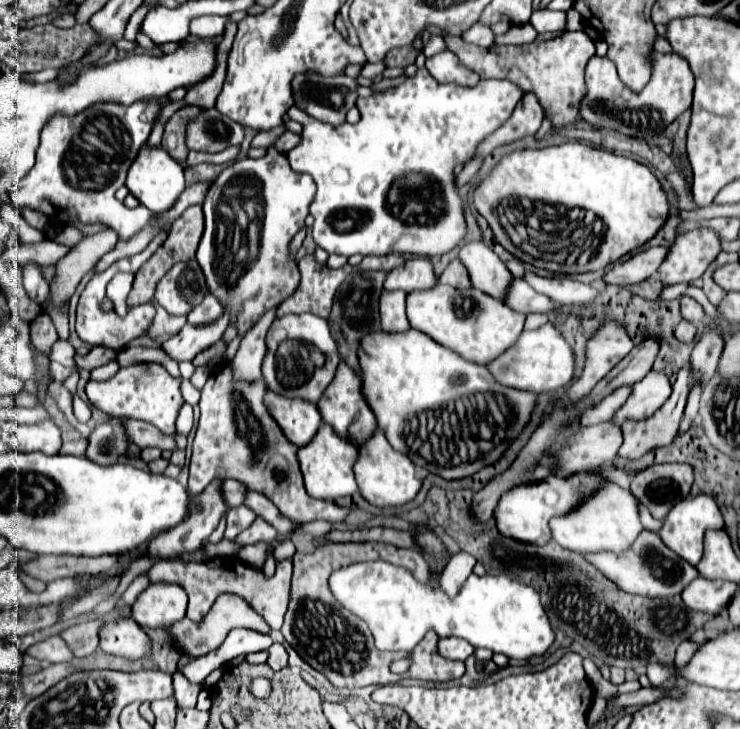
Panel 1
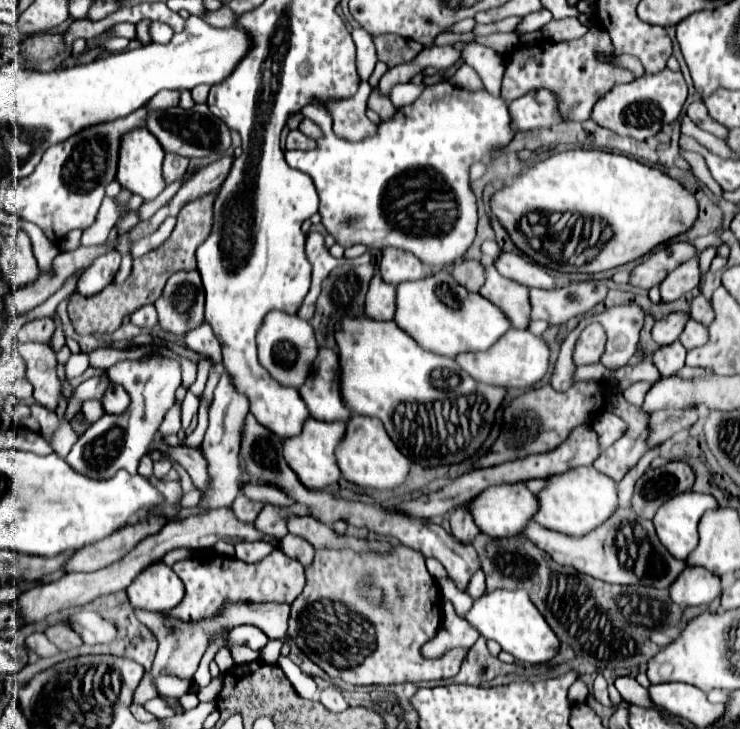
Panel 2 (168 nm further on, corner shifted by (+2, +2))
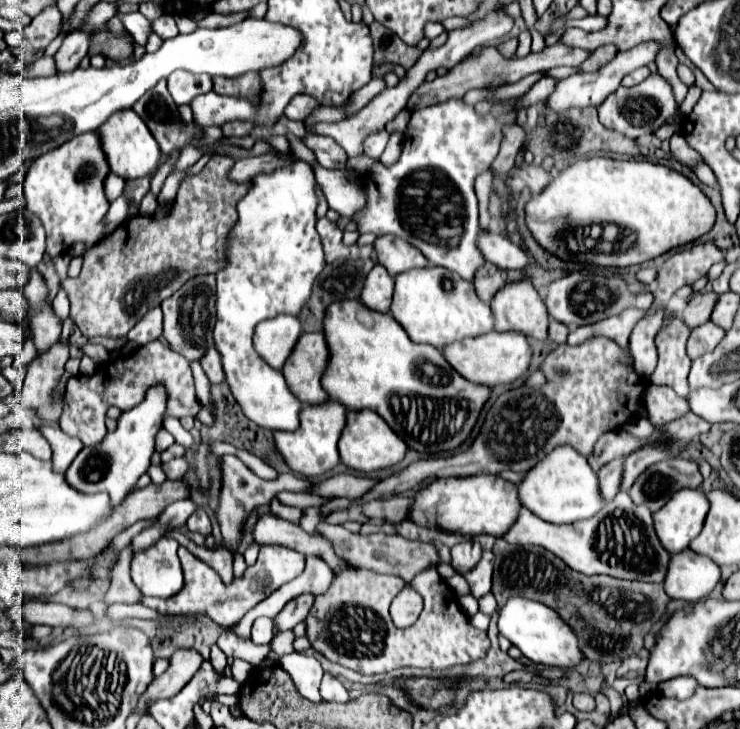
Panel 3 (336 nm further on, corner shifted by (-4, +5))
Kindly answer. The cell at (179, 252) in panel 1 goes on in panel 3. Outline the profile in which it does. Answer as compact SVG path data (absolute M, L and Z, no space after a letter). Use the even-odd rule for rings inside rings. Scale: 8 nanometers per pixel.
M212 155L198 175L188 175L180 181L172 213L168 213L168 217L156 221L152 215L134 215L130 217L130 227L126 219L84 253L82 273L76 279L64 279L60 283L70 301L70 319L84 337L126 337L132 325L136 325L148 309L158 307L164 299L176 293L184 281L224 269L224 241L228 241L228 233L232 231L232 225L236 225L236 201L248 193L248 183L228 181L228 169L232 169L234 163L236 159L228 155Z

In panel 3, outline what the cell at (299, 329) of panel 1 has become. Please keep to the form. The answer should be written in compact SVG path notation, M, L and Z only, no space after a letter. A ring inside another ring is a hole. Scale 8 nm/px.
M278 315L262 321L254 329L254 347L258 355L274 369L282 369L288 353L292 353L298 337L302 335L300 323L292 315Z

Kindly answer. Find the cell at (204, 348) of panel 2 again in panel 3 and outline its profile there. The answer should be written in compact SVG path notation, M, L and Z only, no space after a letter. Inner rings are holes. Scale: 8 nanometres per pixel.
M214 347L206 351L200 365L202 365L202 369L204 369L204 373L206 373L206 377L210 379L212 385L224 381L224 369L222 369L222 363L220 363L220 353Z

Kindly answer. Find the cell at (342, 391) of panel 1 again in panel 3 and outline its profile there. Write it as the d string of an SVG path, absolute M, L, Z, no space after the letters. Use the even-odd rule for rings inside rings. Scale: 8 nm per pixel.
M302 333L292 357L288 357L282 373L288 387L300 401L318 405L328 401L328 393L322 389L320 377L328 363L328 347L322 333Z

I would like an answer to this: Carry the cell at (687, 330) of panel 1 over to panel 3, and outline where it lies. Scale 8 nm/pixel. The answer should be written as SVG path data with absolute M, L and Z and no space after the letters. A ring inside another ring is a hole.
M712 321L692 329L690 333L690 339L688 339L688 345L686 345L686 351L688 351L688 357L690 359L696 359L708 351L712 351L724 337L724 329L720 329L718 325L714 325Z

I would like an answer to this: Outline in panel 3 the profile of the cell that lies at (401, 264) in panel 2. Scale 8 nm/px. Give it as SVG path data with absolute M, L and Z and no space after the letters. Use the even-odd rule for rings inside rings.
M392 235L376 237L374 249L378 255L378 263L384 265L388 269L388 273L392 273L392 277L396 277L398 273L404 273L408 269L430 265L428 259L424 259L416 247L412 247L408 241L400 241L398 237L392 237Z

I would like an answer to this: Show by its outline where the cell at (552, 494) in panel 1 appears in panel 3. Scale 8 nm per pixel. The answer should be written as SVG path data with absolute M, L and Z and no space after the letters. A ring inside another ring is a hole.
M496 475L484 477L442 477L422 487L412 497L412 517L408 521L426 527L440 529L456 535L482 535L502 537L516 521L520 511L518 487L510 481L504 481Z

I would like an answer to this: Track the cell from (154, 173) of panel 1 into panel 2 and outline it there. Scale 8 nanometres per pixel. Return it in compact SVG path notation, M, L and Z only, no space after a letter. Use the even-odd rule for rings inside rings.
M138 128L134 132L128 132L126 136L122 136L116 180L122 184L122 188L130 190L132 194L142 196L144 200L154 200L166 188L166 182L162 176L162 160L164 160L164 150L148 130Z

